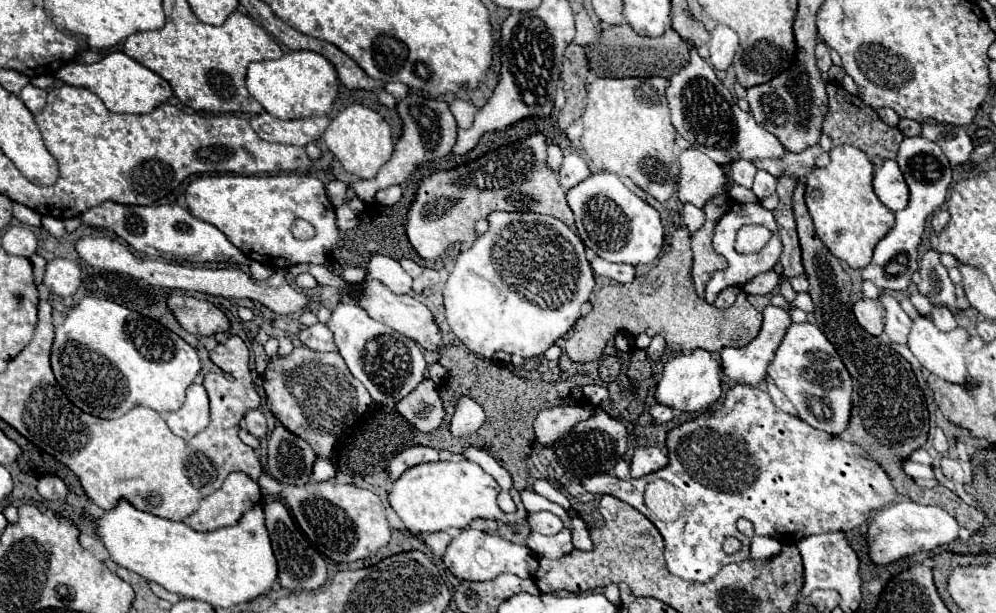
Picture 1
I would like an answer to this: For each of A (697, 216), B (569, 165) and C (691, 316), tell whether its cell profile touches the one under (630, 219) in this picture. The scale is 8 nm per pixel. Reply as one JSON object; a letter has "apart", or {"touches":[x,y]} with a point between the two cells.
{"A":"apart","B":{"touches":[577,183]},"C":{"touches":[658,257]}}

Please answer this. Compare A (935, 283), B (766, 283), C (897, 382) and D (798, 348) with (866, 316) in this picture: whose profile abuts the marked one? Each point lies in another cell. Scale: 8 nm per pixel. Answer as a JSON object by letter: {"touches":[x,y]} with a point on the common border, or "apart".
{"A":"apart","B":"apart","C":{"touches":[859,323]},"D":"apart"}

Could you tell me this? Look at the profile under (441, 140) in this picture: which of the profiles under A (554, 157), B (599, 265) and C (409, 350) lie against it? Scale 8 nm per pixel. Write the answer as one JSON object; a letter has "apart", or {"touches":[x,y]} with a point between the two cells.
{"A":"apart","B":"apart","C":"apart"}

